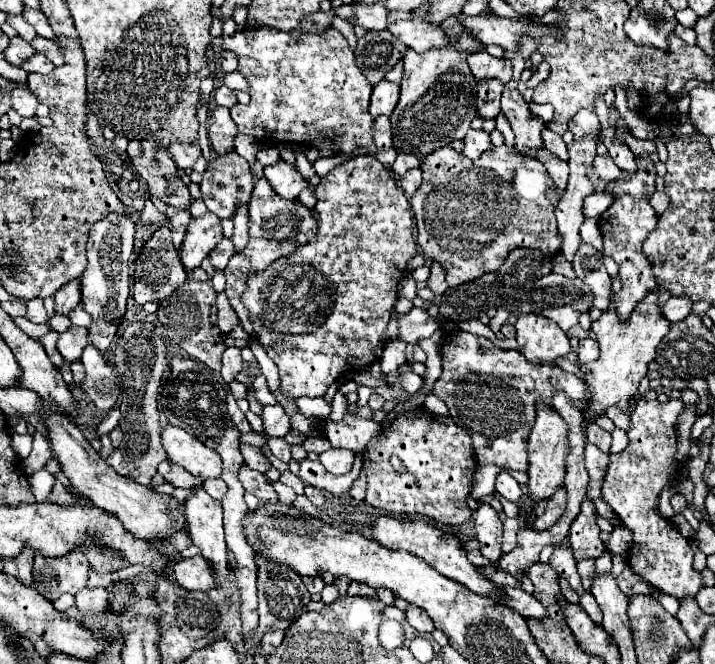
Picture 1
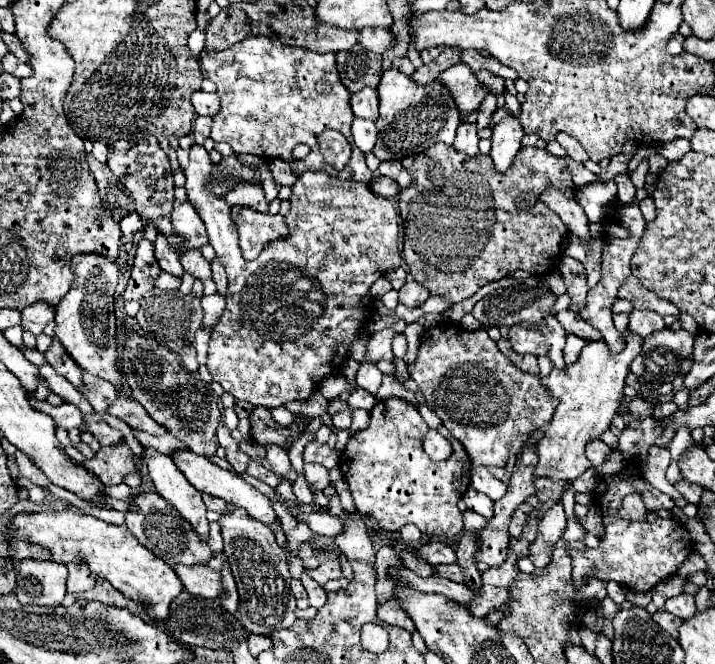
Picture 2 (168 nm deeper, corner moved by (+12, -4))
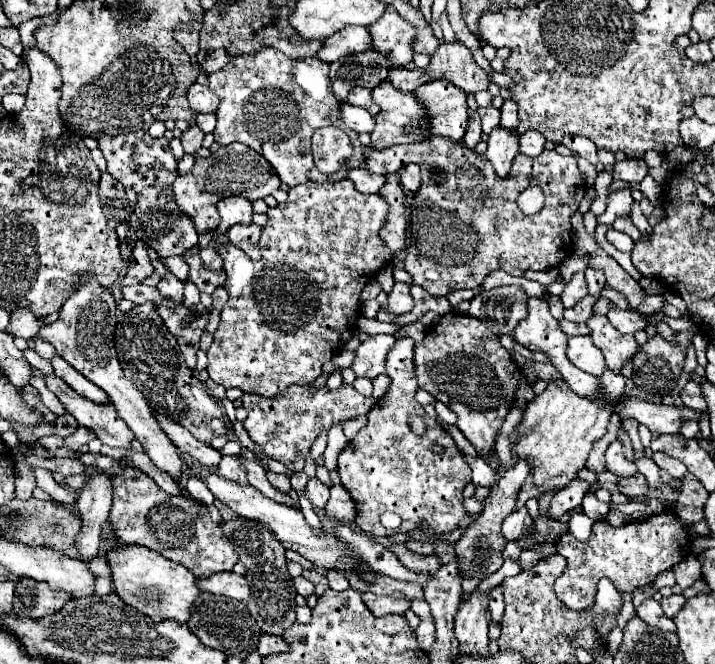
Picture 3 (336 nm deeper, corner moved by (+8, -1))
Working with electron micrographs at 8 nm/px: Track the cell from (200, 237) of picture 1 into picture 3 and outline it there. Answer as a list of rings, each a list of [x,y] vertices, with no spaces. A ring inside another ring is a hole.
[[[228,144],[216,150],[208,158],[196,158],[194,168],[186,176],[178,176],[174,182],[174,198],[178,208],[188,214],[188,218],[194,222],[196,232],[204,234],[210,228],[216,228],[220,222],[216,202],[224,198],[226,194],[240,194],[248,200],[258,200],[266,198],[280,186],[280,180],[272,166],[252,148],[244,144]]]

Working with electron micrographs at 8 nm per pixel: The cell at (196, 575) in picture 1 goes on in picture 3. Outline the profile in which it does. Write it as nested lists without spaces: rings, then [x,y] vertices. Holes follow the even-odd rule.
[[[220,572],[208,578],[196,578],[196,586],[202,592],[212,592],[218,596],[226,596],[232,600],[244,602],[250,596],[250,586],[242,574],[234,572]]]

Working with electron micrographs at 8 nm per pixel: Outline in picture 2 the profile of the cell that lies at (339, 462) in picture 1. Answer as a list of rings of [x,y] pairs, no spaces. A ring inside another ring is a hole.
[[[304,463],[304,477],[306,477],[308,485],[316,493],[322,493],[330,485],[330,481],[328,481],[328,469],[320,469],[320,465]]]

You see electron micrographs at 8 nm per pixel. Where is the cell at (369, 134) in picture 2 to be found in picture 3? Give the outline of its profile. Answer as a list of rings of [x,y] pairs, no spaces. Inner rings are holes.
[[[348,102],[342,104],[342,114],[340,118],[346,122],[346,126],[358,134],[372,134],[372,126],[376,126],[376,120],[368,110],[352,106]]]

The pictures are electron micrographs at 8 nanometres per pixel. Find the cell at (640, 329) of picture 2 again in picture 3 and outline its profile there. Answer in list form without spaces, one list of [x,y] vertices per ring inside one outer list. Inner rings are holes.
[[[612,308],[608,312],[608,320],[622,334],[636,334],[638,330],[646,330],[648,328],[644,318],[640,318],[640,314],[636,314],[634,310],[618,310],[618,308],[614,310]]]

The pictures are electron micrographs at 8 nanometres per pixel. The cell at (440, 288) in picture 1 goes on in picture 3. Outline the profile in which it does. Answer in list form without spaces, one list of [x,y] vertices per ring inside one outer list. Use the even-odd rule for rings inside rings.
[[[396,282],[392,292],[388,294],[388,304],[386,310],[392,314],[406,314],[412,310],[414,300],[410,296],[410,288],[412,284],[404,284],[404,282]]]

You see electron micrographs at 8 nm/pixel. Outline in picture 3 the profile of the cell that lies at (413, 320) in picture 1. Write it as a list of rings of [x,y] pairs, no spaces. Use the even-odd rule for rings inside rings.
[[[386,334],[366,338],[356,350],[356,358],[352,362],[354,374],[366,376],[370,380],[384,374],[386,372],[386,356],[388,356],[388,350],[392,350],[394,344],[396,344],[396,338],[386,336]]]

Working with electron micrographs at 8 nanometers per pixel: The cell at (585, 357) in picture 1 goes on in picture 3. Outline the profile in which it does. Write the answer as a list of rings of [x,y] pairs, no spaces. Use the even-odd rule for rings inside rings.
[[[572,336],[568,338],[568,348],[566,348],[568,360],[578,366],[580,370],[598,376],[600,372],[606,370],[604,356],[602,352],[594,346],[590,336]]]

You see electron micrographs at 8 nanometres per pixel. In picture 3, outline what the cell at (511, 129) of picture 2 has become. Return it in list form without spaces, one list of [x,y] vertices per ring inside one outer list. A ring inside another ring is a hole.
[[[496,126],[488,138],[486,158],[492,162],[498,176],[508,176],[510,164],[520,150],[520,136],[508,128]]]

